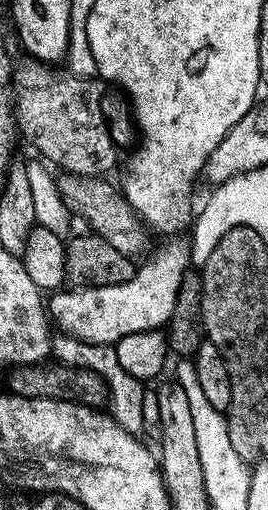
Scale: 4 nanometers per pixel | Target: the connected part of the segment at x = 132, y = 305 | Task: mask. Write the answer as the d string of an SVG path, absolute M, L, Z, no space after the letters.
M177 240L169 242L165 248L159 251L153 258L148 257L138 271L137 269L130 275L128 280L119 284L102 284L92 286L81 286L77 290L57 290L54 291L47 300L47 312L52 321L62 329L62 333L73 338L78 338L84 342L93 344L117 343L127 334L148 332L164 327L174 312L174 304L178 298L178 292L182 286L182 279L189 271L191 258L188 243Z

